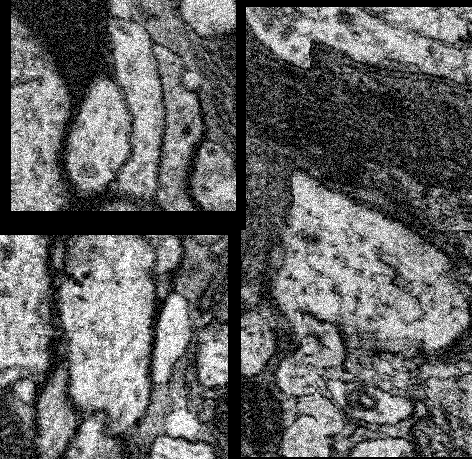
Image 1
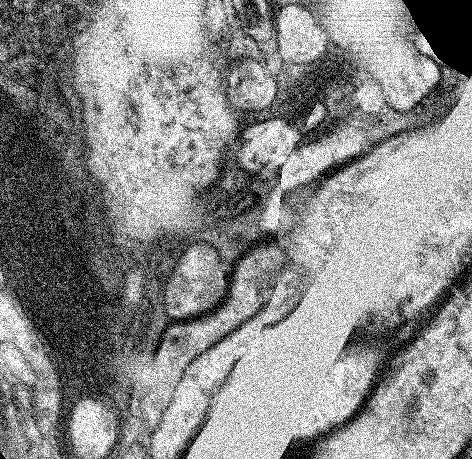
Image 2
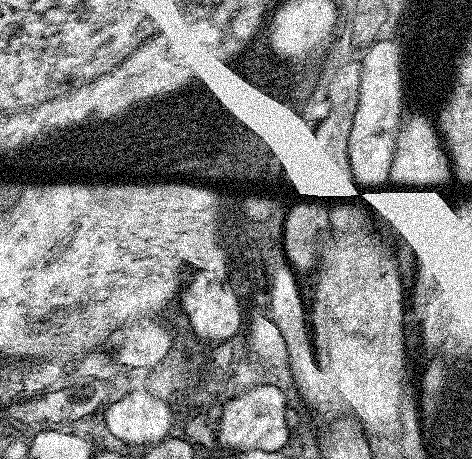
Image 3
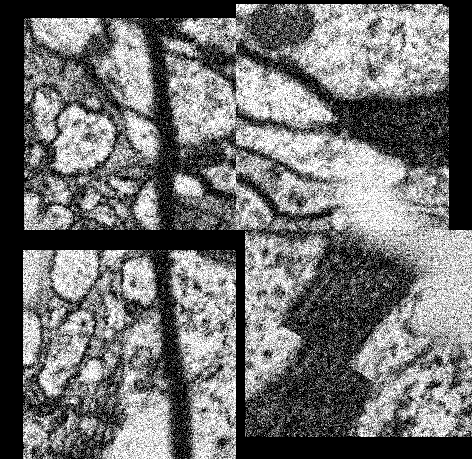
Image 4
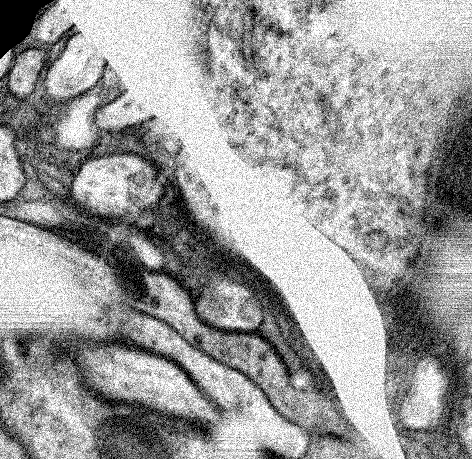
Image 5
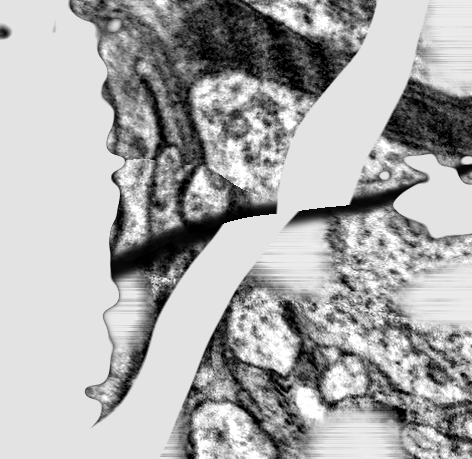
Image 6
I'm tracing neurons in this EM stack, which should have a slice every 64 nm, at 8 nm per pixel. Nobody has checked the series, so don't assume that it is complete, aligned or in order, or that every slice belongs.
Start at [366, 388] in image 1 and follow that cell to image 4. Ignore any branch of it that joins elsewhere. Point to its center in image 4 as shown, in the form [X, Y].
[67, 346]

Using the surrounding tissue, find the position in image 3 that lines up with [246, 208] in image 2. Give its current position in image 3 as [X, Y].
[263, 274]

